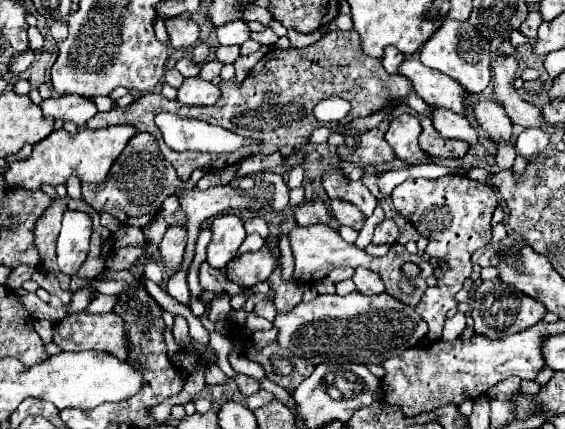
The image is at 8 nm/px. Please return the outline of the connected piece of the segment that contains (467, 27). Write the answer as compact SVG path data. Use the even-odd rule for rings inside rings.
M446 20L434 36L422 46L420 50L420 62L428 68L434 68L438 72L444 72L446 76L458 80L464 88L470 92L484 92L488 84L492 82L492 70L490 70L490 42L478 34L478 30L468 22L456 22Z

